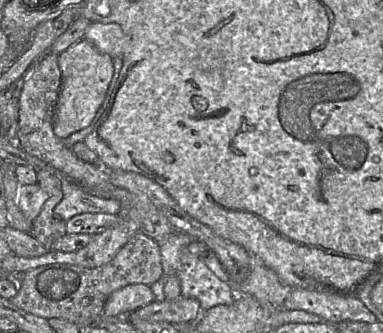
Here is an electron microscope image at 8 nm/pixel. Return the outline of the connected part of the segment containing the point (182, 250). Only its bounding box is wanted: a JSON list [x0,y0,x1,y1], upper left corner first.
[158,230,234,312]

